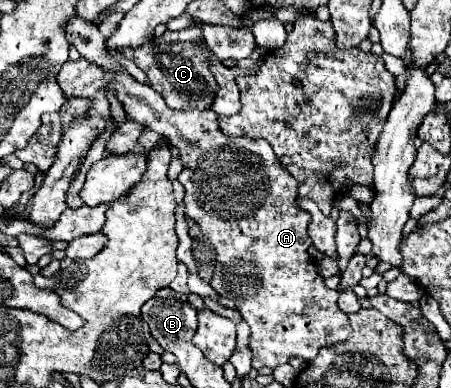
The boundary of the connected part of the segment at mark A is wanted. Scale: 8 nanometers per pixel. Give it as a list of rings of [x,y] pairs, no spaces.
[[[72,17],[66,25],[66,33],[68,33],[68,41],[80,51],[82,57],[100,65],[102,69],[118,71],[114,83],[110,83],[110,89],[116,89],[126,115],[142,125],[148,125],[152,131],[166,135],[170,145],[180,149],[184,169],[178,175],[178,181],[186,189],[186,197],[184,197],[186,215],[200,225],[202,233],[206,235],[206,239],[210,239],[216,251],[216,269],[210,285],[222,295],[222,305],[240,311],[244,321],[252,329],[250,335],[252,367],[276,369],[282,363],[290,363],[290,359],[294,357],[300,357],[308,363],[312,361],[312,357],[316,357],[316,353],[324,345],[336,345],[346,341],[352,329],[348,323],[348,315],[336,303],[338,291],[332,291],[324,285],[324,279],[318,275],[316,265],[308,255],[308,247],[312,245],[308,237],[310,217],[308,213],[304,213],[304,209],[296,205],[298,183],[280,165],[268,141],[224,135],[218,117],[216,113],[212,113],[212,109],[208,111],[170,109],[152,87],[134,81],[128,73],[124,73],[124,69],[120,69],[120,65],[106,51],[104,35],[82,17]]]

